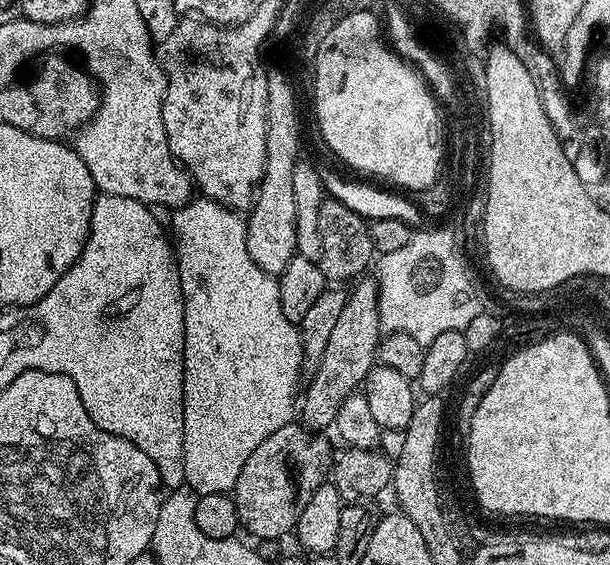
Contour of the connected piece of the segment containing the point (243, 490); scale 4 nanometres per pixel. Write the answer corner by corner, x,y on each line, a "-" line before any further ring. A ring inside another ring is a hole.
297,423
279,427
279,431
267,435
267,439
263,439
263,443
259,443
259,447
255,447
251,455
247,455
247,463
243,463
239,479
231,491
243,529
253,537
265,537
261,539
281,537
284,533
292,534
297,528
297,520
303,507
307,507
307,499
311,499
311,495
320,485
326,484
330,469
329,441
325,435
318,435

